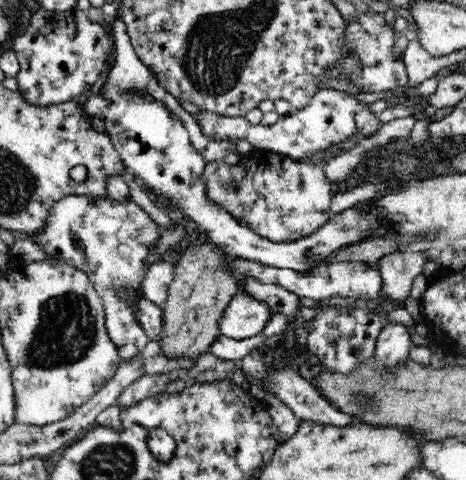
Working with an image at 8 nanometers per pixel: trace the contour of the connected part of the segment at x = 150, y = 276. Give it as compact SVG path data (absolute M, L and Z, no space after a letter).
M157 261L144 271L143 280L140 282L145 295L162 306L168 295L168 286L173 282L177 264L173 261Z

